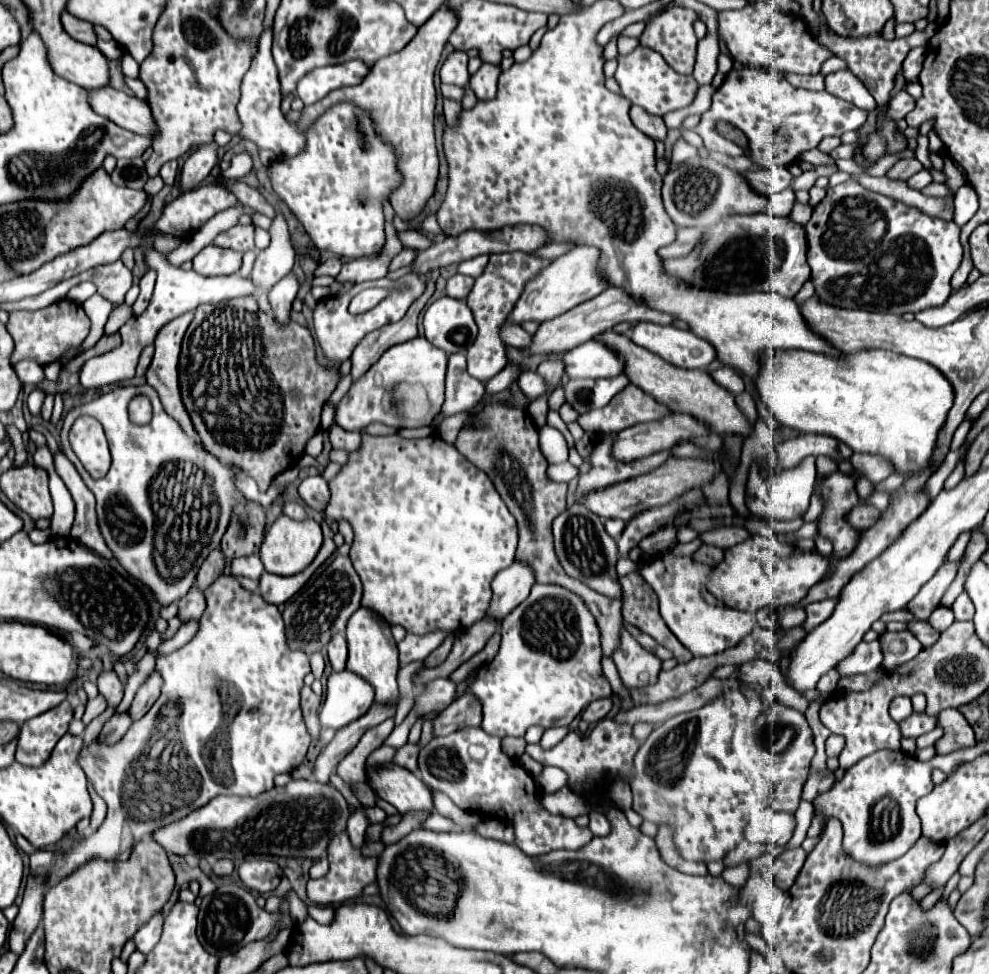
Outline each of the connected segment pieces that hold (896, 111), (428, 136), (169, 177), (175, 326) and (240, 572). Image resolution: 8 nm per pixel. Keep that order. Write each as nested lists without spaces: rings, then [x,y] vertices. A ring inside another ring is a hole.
[[[906,90],[896,92],[896,94],[892,96],[892,100],[890,100],[888,116],[890,116],[892,120],[900,120],[900,118],[904,118],[904,116],[914,108],[914,102],[916,102],[916,100],[914,100]]]
[[[442,6],[424,26],[418,28],[418,34],[404,50],[380,58],[360,86],[334,90],[318,104],[304,106],[302,116],[298,120],[298,128],[306,132],[318,116],[322,116],[338,102],[356,104],[358,108],[364,108],[364,112],[370,112],[376,134],[380,136],[380,140],[384,140],[384,144],[388,144],[396,152],[396,166],[402,174],[402,182],[390,192],[388,200],[394,208],[394,214],[406,222],[414,220],[424,210],[426,202],[434,194],[434,186],[438,180],[438,152],[434,140],[434,70],[440,62],[442,48],[448,42],[454,26],[454,12]]]
[[[170,160],[170,162],[166,162],[166,164],[160,168],[160,176],[162,176],[164,184],[168,184],[168,186],[174,186],[174,182],[176,182],[176,176],[178,176],[178,162],[176,162],[176,160]]]
[[[194,312],[182,314],[182,316],[178,316],[176,320],[172,320],[168,326],[164,326],[164,328],[158,332],[158,336],[156,336],[156,340],[154,340],[156,352],[154,352],[152,364],[150,364],[148,372],[146,372],[146,380],[148,380],[148,384],[158,392],[164,410],[166,410],[166,412],[168,412],[168,414],[170,414],[170,416],[172,416],[172,418],[174,418],[174,420],[184,428],[184,434],[190,436],[192,440],[196,440],[198,446],[202,448],[202,444],[200,444],[200,440],[198,440],[198,436],[196,436],[196,432],[194,432],[194,428],[192,428],[192,420],[190,420],[190,416],[188,416],[188,412],[186,412],[186,408],[184,408],[184,402],[180,402],[180,384],[178,384],[178,358],[180,358],[180,344],[182,344],[184,332],[186,332],[188,324],[192,322],[192,318],[194,318]]]
[[[250,554],[250,556],[242,556],[242,558],[232,560],[230,572],[232,572],[234,576],[246,576],[246,578],[254,578],[254,580],[258,580],[260,574],[264,572],[264,566],[262,566],[260,556]]]

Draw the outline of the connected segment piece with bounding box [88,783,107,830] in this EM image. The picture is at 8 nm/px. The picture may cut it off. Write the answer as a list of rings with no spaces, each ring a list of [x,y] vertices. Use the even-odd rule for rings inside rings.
[[[88,783],[88,791],[94,804],[92,816],[90,818],[90,826],[93,830],[97,830],[106,817],[107,805],[104,800],[102,800],[102,798],[100,798],[98,794],[94,792],[94,789],[90,783]]]

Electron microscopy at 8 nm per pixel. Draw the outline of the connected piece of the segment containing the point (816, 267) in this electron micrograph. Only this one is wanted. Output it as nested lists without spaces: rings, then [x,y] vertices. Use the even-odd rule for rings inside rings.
[[[848,180],[848,182],[844,182],[844,184],[838,184],[838,186],[834,186],[834,188],[830,188],[830,190],[828,190],[828,196],[826,196],[826,198],[824,198],[824,200],[822,200],[822,206],[820,206],[820,204],[818,204],[818,206],[816,206],[816,208],[814,208],[814,214],[812,214],[812,220],[810,220],[810,222],[808,222],[808,224],[806,224],[806,226],[804,226],[804,230],[806,230],[806,238],[808,238],[808,264],[810,264],[810,268],[812,268],[812,280],[814,280],[814,286],[816,286],[816,296],[818,296],[818,298],[820,298],[820,300],[824,300],[824,302],[828,302],[828,304],[832,304],[832,306],[838,306],[838,308],[856,308],[856,310],[868,310],[868,312],[892,312],[892,314],[906,314],[906,312],[912,312],[912,314],[916,314],[916,312],[920,312],[920,310],[926,310],[926,308],[932,308],[932,306],[940,306],[940,304],[944,304],[944,302],[946,302],[946,300],[948,300],[948,296],[950,296],[950,292],[952,292],[952,286],[950,286],[950,278],[952,278],[952,274],[954,274],[954,272],[956,272],[956,270],[958,270],[958,266],[960,266],[960,260],[962,260],[962,246],[960,246],[960,228],[958,228],[958,226],[956,226],[956,224],[952,224],[952,222],[948,222],[948,220],[942,220],[942,218],[934,218],[934,216],[928,216],[928,214],[924,214],[924,212],[920,212],[920,210],[918,210],[918,208],[914,208],[914,206],[906,206],[906,204],[902,204],[902,202],[896,202],[896,200],[892,200],[892,198],[886,198],[886,196],[882,196],[882,194],[874,194],[874,192],[872,192],[872,190],[866,190],[866,188],[862,188],[862,186],[860,186],[860,184],[858,184],[858,182],[856,182],[856,180]],[[876,216],[880,216],[880,218],[882,218],[882,220],[884,220],[884,222],[886,222],[886,226],[884,226],[884,232],[880,232],[880,234],[878,234],[878,236],[872,236],[872,240],[874,240],[874,242],[866,242],[866,246],[864,246],[864,244],[862,244],[862,242],[864,242],[864,232],[862,232],[862,230],[860,230],[860,228],[866,228],[866,226],[864,226],[864,224],[868,224],[868,222],[872,222],[872,218],[876,218]]]

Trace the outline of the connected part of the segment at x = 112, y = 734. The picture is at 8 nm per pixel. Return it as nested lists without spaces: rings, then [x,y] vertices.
[[[128,710],[122,712],[122,714],[114,714],[100,730],[100,740],[102,742],[108,742],[108,744],[114,744],[118,742],[126,730],[132,726],[132,718],[128,716]]]

